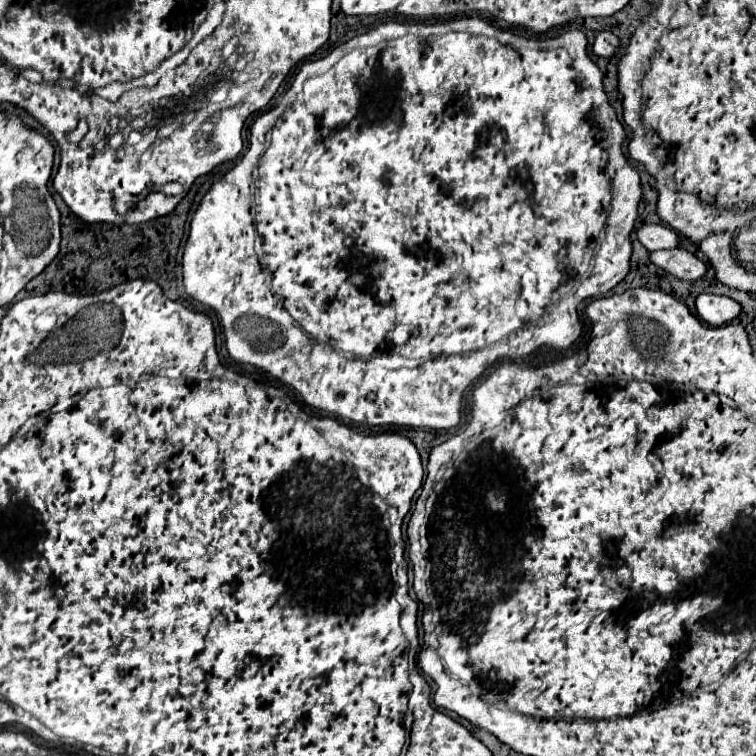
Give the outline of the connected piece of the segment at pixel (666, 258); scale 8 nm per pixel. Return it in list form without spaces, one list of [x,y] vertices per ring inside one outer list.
[[[683,248],[671,250],[655,250],[649,254],[651,264],[663,268],[665,272],[681,278],[681,280],[699,280],[705,274],[705,264],[691,252]]]

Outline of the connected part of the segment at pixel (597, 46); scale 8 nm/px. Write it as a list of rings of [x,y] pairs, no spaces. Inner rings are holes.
[[[603,30],[603,32],[597,32],[597,36],[595,36],[593,52],[595,52],[597,56],[605,56],[605,58],[609,58],[609,56],[613,56],[613,52],[615,52],[617,46],[619,46],[617,36],[613,36],[611,32]]]

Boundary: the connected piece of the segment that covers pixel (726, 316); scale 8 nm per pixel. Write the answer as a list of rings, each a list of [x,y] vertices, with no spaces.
[[[699,294],[697,296],[697,314],[709,326],[725,326],[741,314],[741,304],[717,294]]]

